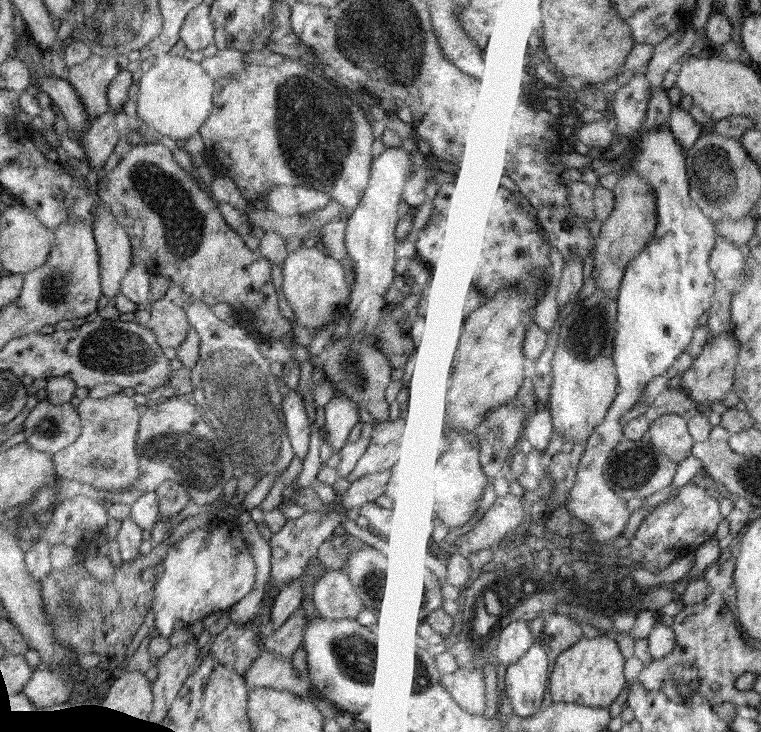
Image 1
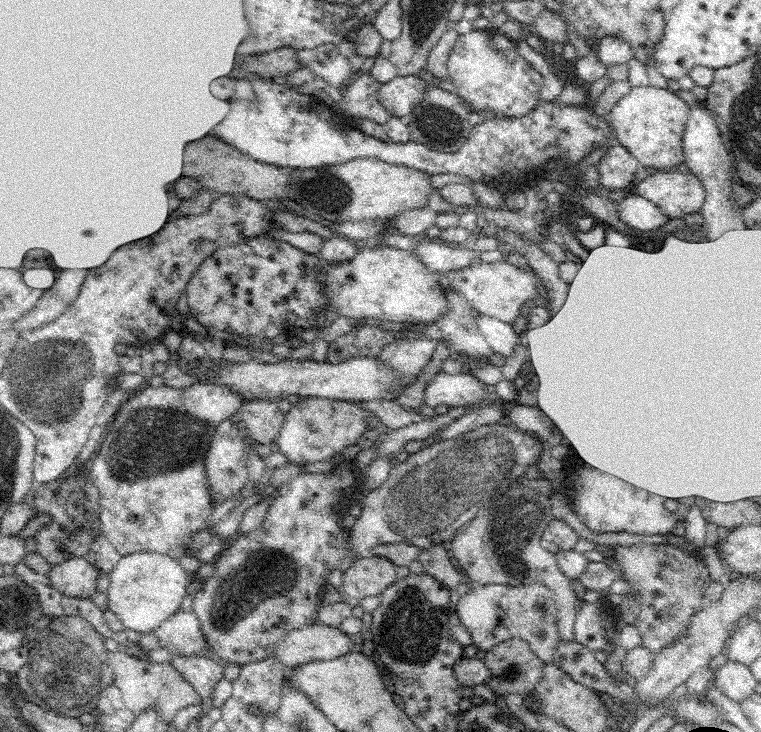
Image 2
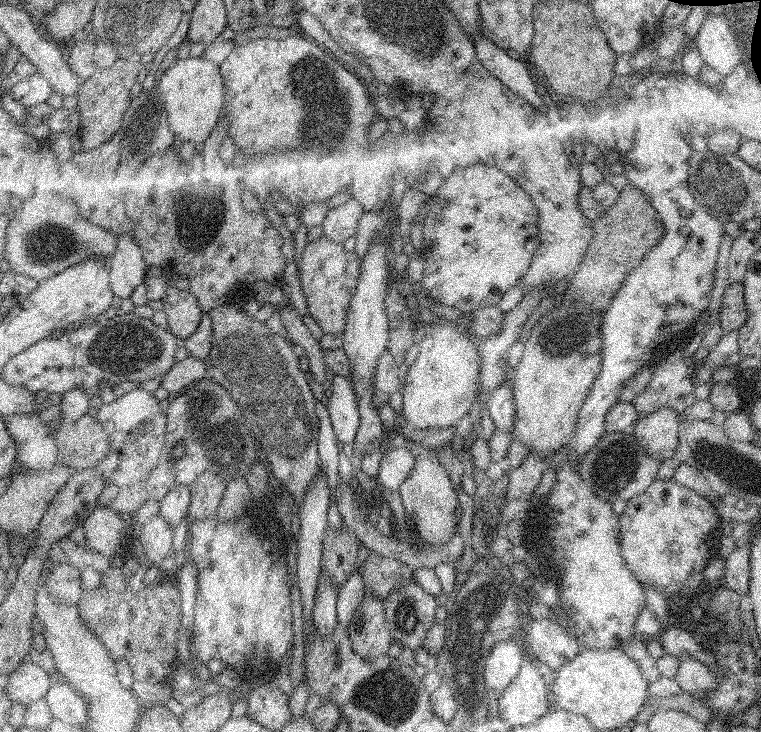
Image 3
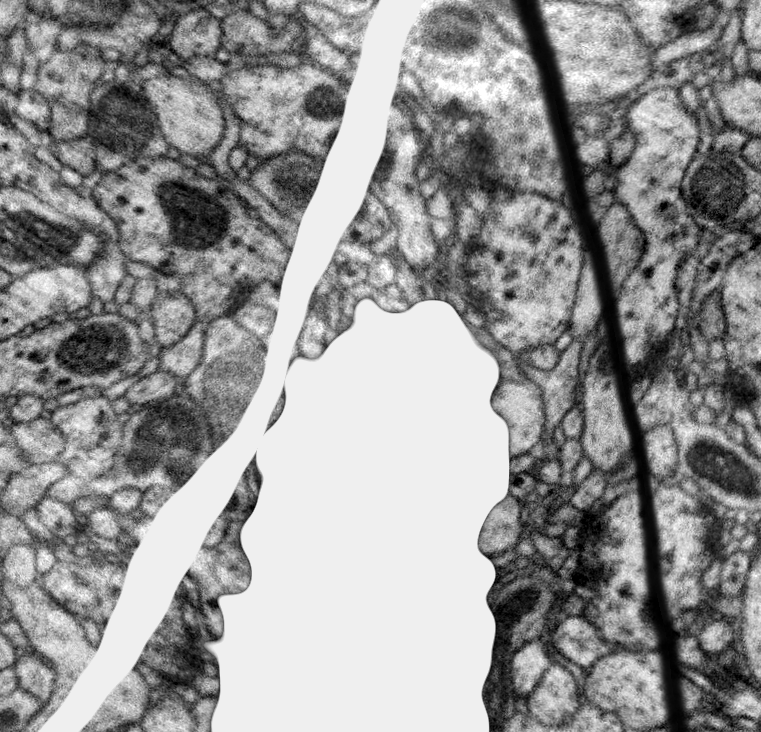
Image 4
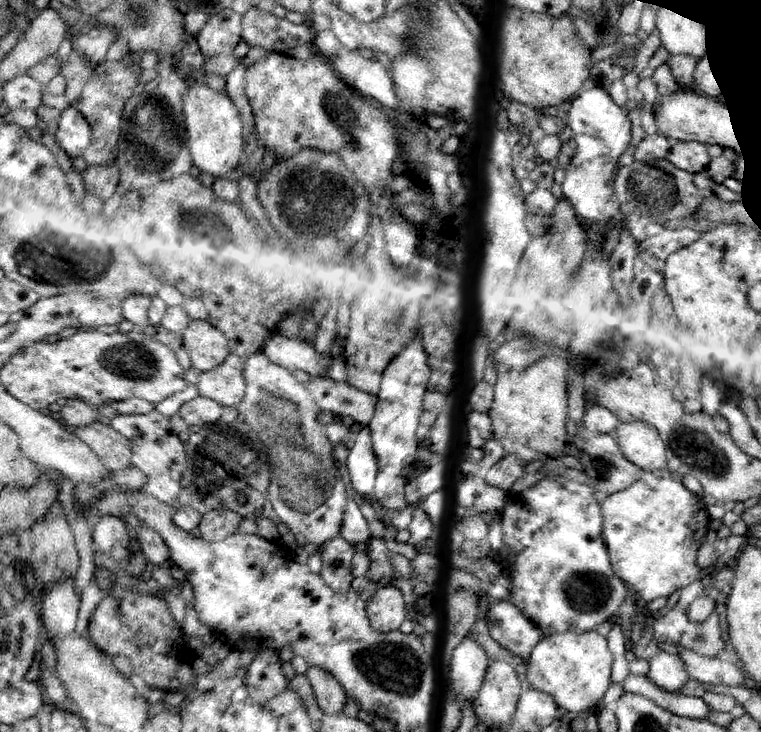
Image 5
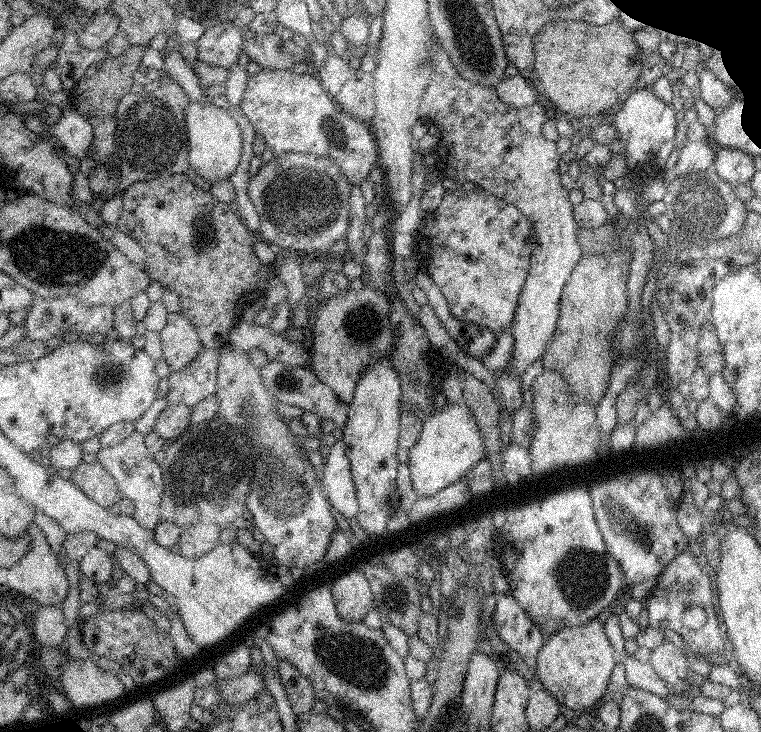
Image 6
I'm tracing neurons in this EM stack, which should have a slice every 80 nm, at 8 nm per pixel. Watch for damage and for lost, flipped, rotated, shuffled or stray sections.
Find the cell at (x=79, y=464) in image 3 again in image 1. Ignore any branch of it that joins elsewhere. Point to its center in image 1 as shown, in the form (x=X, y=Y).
(x=51, y=428)

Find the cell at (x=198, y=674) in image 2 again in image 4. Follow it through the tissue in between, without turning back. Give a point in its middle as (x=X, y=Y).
(x=80, y=156)

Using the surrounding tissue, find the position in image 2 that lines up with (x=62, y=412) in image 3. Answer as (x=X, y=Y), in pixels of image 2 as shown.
(x=488, y=683)

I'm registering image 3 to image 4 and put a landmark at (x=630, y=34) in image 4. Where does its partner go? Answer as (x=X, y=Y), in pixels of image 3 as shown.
(x=602, y=39)

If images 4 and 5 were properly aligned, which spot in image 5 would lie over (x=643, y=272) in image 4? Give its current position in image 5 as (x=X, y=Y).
(x=589, y=258)

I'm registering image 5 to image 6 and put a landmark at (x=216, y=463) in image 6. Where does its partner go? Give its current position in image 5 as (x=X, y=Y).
(x=243, y=461)

